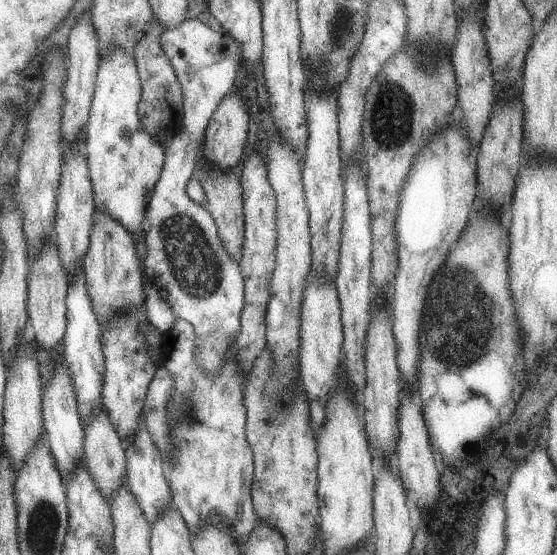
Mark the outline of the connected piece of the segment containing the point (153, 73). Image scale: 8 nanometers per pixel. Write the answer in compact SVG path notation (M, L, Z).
M153 16L149 28L133 48L133 58L137 64L137 75L141 84L140 100L137 102L137 115L141 129L155 141L158 141L158 136L164 133L173 136L183 115L180 83L174 74L167 54L159 44L159 36L162 31L164 31L163 26Z

